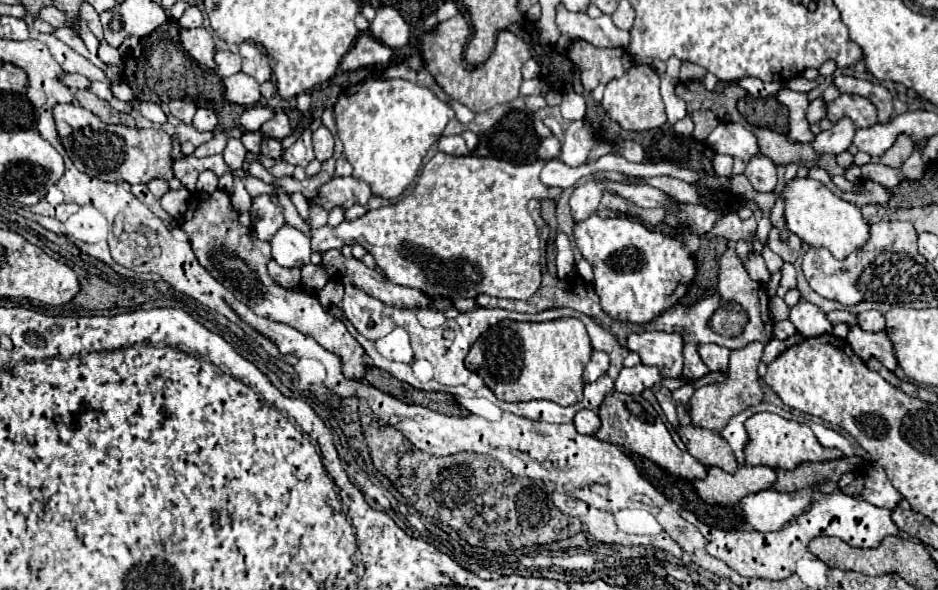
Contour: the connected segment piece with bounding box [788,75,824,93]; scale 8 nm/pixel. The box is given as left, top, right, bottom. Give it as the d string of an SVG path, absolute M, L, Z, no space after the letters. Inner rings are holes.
M818 75L814 81L806 81L804 77L794 77L794 79L788 81L788 89L792 89L792 91L804 91L806 93L808 89L812 91L814 87L818 87L822 81L824 81L822 75Z

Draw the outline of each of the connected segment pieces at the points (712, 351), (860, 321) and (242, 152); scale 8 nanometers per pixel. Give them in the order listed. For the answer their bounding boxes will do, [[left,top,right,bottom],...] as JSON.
[[698,345,730,371],[856,311,884,333],[222,137,248,169]]

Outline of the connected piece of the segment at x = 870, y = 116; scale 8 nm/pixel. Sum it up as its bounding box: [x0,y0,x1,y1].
[826,95,878,129]

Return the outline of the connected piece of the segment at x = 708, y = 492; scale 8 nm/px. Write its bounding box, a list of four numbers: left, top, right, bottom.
[692,465,776,505]

